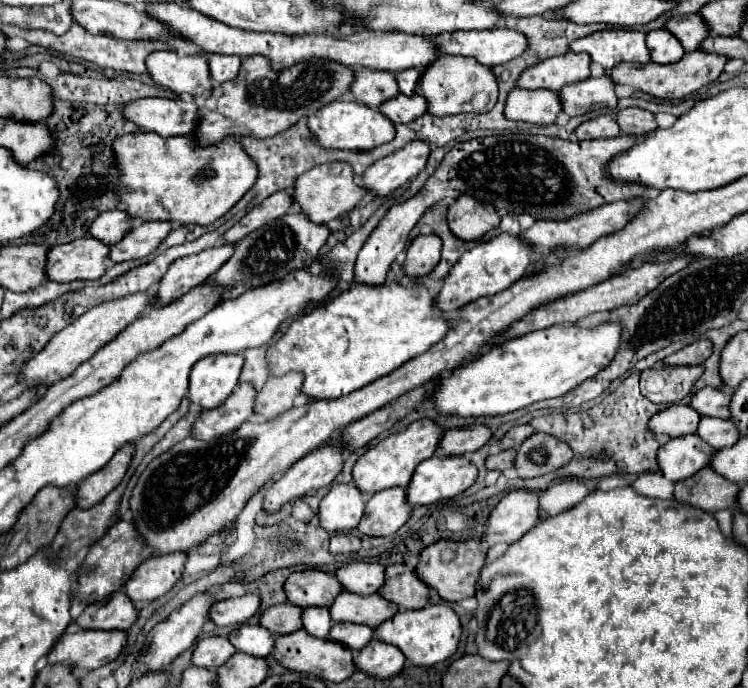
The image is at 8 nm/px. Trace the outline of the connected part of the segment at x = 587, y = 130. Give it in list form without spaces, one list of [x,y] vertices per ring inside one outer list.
[[[600,115],[594,117],[586,123],[582,123],[574,135],[584,141],[584,139],[604,139],[604,137],[618,137],[620,135],[620,127],[616,123],[616,119],[612,115]]]

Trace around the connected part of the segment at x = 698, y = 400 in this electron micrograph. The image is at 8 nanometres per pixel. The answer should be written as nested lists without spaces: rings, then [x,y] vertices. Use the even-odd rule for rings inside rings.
[[[704,387],[700,389],[694,397],[692,397],[692,407],[700,413],[700,415],[708,415],[708,417],[720,417],[720,419],[728,419],[730,417],[730,399],[732,393],[724,393],[718,387]]]

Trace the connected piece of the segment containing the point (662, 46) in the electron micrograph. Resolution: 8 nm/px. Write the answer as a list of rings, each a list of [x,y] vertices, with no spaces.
[[[664,29],[650,31],[646,35],[646,45],[650,49],[652,63],[668,65],[668,63],[676,63],[684,55],[684,49],[680,47],[680,43],[676,43],[676,39]]]

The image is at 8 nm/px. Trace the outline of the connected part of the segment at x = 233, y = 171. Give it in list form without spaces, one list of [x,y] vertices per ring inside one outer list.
[[[136,131],[112,141],[112,157],[118,171],[118,201],[130,217],[142,221],[210,225],[230,211],[256,183],[256,163],[244,155],[238,139],[196,147],[192,135],[164,139]]]

